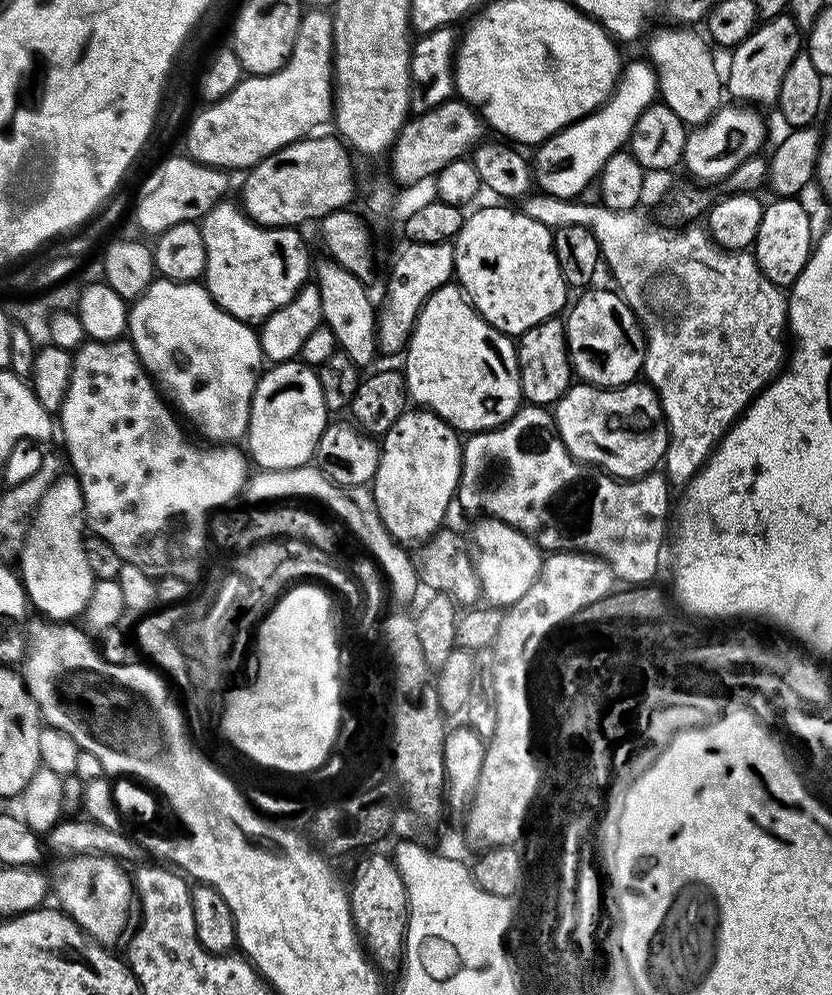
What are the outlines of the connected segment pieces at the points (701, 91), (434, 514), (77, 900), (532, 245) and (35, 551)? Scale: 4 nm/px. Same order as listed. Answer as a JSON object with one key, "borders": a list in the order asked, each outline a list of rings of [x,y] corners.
{"borders":[[[[692,26],[657,28],[660,29],[648,40],[646,60],[656,69],[659,99],[670,106],[684,124],[702,126],[722,106],[722,72],[716,69],[716,60],[712,57],[713,45],[703,35],[700,37]]],[[[405,410],[382,437],[380,461],[376,477],[372,479],[370,491],[376,502],[376,513],[386,526],[388,533],[401,545],[409,546],[415,540],[427,542],[445,527],[448,507],[454,504],[460,486],[460,458],[462,436],[441,416],[427,410]]],[[[72,854],[62,860],[56,868],[56,880],[54,876],[55,903],[85,936],[101,946],[116,946],[112,944],[133,931],[138,916],[138,897],[133,877],[124,869],[127,867],[113,856],[99,854]]],[[[480,206],[477,209],[473,216],[469,215],[465,219],[460,232],[454,237],[454,280],[464,289],[468,301],[486,323],[508,336],[519,338],[542,321],[559,317],[570,300],[568,283],[562,278],[562,270],[558,266],[554,232],[551,227],[548,229],[546,225],[539,224],[534,217],[511,212],[502,206]]],[[[61,475],[42,502],[36,505],[34,526],[29,527],[28,541],[23,552],[18,557],[18,575],[24,585],[24,591],[28,593],[31,607],[36,608],[41,617],[52,622],[72,622],[81,615],[92,593],[94,575],[92,576],[92,564],[88,561],[88,552],[84,549],[84,528],[86,529],[86,517],[84,514],[84,495],[80,493],[80,482],[75,475]]]]}

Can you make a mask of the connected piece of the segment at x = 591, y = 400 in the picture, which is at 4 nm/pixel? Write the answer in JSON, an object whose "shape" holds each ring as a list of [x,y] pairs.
{"shape":[[[576,382],[554,405],[554,431],[581,464],[599,466],[617,480],[638,480],[649,475],[655,469],[652,467],[664,459],[668,433],[652,429],[661,416],[660,397],[647,382],[633,382],[620,388],[593,388]]]}

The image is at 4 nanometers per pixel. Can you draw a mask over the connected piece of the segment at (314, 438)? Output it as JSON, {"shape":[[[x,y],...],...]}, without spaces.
{"shape":[[[300,362],[277,363],[257,379],[246,433],[246,452],[257,469],[305,467],[315,457],[318,442],[330,423],[317,369],[296,363]]]}

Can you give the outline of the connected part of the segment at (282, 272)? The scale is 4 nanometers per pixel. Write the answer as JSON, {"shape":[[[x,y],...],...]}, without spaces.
{"shape":[[[221,202],[203,216],[202,231],[206,242],[206,266],[202,283],[208,289],[214,303],[236,320],[267,320],[271,312],[277,312],[283,304],[289,304],[296,293],[309,283],[308,252],[304,249],[304,240],[296,233],[299,231],[295,227],[265,228],[249,220],[237,205],[235,208],[232,204]]]}

